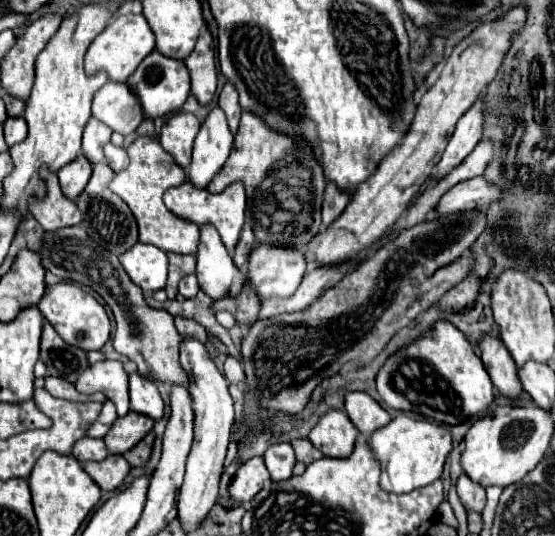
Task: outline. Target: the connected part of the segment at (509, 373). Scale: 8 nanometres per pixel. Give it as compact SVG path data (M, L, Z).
M486 336L480 340L478 350L480 350L480 358L482 358L496 390L502 396L516 400L524 392L524 388L522 388L522 382L518 376L518 368L512 362L512 356L508 354L504 342L500 342L498 338Z

